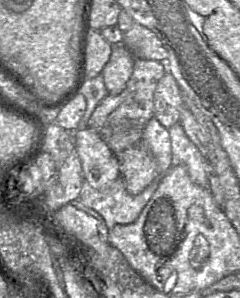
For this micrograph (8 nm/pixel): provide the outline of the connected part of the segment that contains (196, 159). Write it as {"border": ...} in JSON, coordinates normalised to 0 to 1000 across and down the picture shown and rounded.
{"border":[[[746,409],[700,436],[713,473],[717,557],[767,554],[800,611],[863,631],[867,591],[892,584],[879,550],[779,460]]]}

